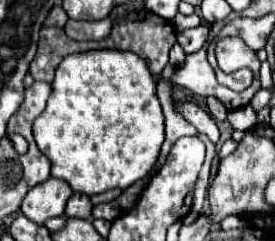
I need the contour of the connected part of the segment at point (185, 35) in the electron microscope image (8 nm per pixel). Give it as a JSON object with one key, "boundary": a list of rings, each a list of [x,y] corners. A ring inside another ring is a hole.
{"boundary":[[[199,25],[195,29],[187,29],[187,31],[181,31],[177,33],[177,41],[181,43],[181,47],[185,49],[185,53],[193,53],[193,51],[199,51],[209,39],[209,27],[207,25]]]}

